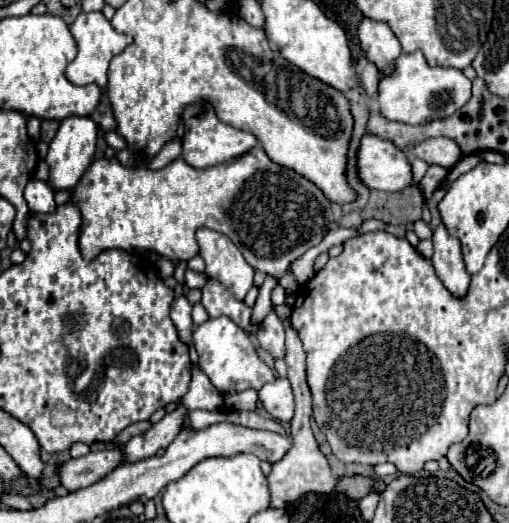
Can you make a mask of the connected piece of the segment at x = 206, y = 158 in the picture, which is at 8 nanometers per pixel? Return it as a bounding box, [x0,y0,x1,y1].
[182,101,258,169]

